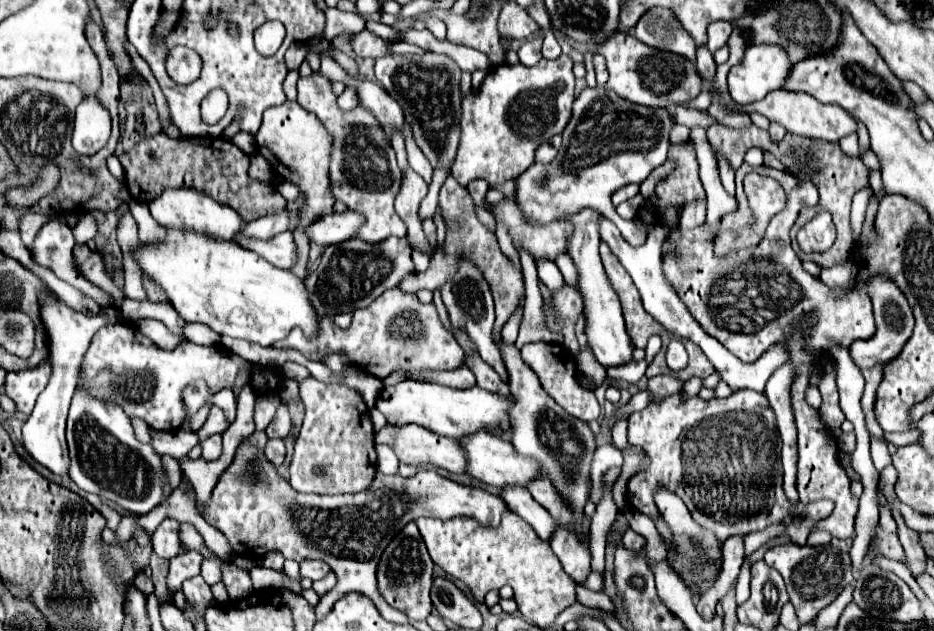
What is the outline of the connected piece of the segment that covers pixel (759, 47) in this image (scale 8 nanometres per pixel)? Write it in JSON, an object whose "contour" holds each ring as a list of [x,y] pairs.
{"contour":[[[751,44],[745,50],[745,58],[741,64],[729,70],[729,94],[737,104],[751,104],[763,100],[769,92],[783,86],[785,78],[789,76],[791,64],[787,52],[777,44]]]}

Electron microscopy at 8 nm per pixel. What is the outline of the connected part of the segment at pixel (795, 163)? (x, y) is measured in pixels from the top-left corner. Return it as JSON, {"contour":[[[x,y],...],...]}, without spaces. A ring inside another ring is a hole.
{"contour":[[[787,134],[779,143],[775,144],[775,156],[789,168],[789,172],[793,176],[799,178],[809,178],[815,182],[815,186],[819,188],[819,204],[815,208],[811,208],[809,212],[801,212],[797,222],[791,228],[791,242],[793,242],[793,250],[797,252],[797,256],[801,260],[813,260],[815,264],[819,264],[821,268],[829,268],[833,264],[839,264],[843,260],[849,258],[851,252],[851,226],[849,226],[849,210],[851,210],[851,198],[857,190],[861,190],[863,186],[867,186],[869,176],[867,176],[867,168],[863,166],[863,162],[855,156],[847,156],[837,142],[823,142],[823,140],[811,140],[811,138],[803,138],[803,136],[795,136],[795,134]],[[783,146],[783,150],[781,150]],[[819,212],[829,212],[833,216],[833,222],[837,226],[837,240],[835,244],[821,252],[821,254],[807,254],[799,248],[797,244],[797,232],[803,224],[807,224],[813,216],[817,216]]]}

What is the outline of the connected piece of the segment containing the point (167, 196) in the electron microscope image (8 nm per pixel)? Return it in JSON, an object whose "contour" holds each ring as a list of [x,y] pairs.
{"contour":[[[189,186],[165,190],[161,196],[157,196],[149,204],[149,210],[151,210],[151,216],[167,228],[191,228],[195,232],[205,232],[209,236],[223,238],[223,240],[233,240],[235,232],[243,226],[243,220],[239,218],[237,212],[233,212],[233,208],[219,204],[209,194],[197,188],[189,188]]]}

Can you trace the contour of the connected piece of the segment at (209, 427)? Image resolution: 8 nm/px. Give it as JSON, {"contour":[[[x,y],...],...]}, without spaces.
{"contour":[[[213,406],[211,412],[209,412],[207,422],[203,424],[203,428],[201,428],[197,434],[199,434],[201,440],[205,440],[205,438],[209,438],[209,436],[213,436],[213,434],[223,434],[223,432],[227,430],[227,426],[229,426],[229,422],[227,422],[225,414],[221,412],[221,408]]]}

